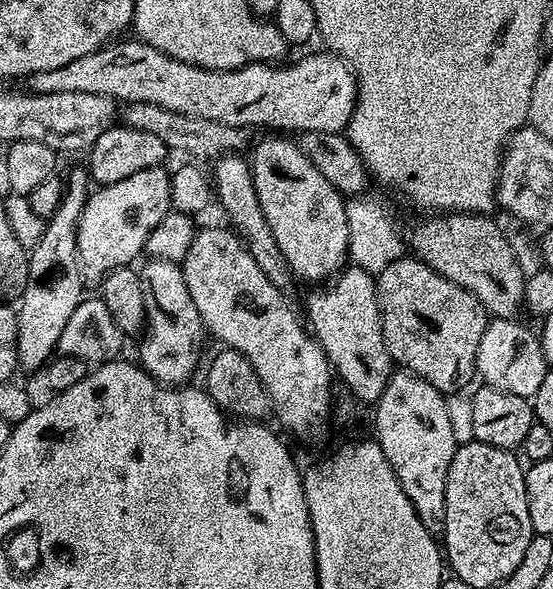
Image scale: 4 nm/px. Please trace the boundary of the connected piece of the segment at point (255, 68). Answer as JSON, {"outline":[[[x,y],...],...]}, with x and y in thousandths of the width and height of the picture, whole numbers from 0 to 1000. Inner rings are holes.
{"outline":[[[248,68],[208,70],[183,78],[159,95],[145,95],[116,109],[110,115],[87,115],[87,122],[51,126],[43,134],[45,151],[58,160],[94,156],[159,156],[174,163],[195,163],[215,177],[259,173],[304,183],[311,190],[333,190],[333,197],[362,197],[369,204],[391,204],[414,214],[490,214],[495,221],[532,221],[530,224],[593,224],[615,228],[633,211],[640,180],[647,173],[647,134],[620,98],[595,88],[553,92],[533,105],[490,109],[458,105],[425,119],[371,119],[338,105],[318,102],[282,81]]]}

